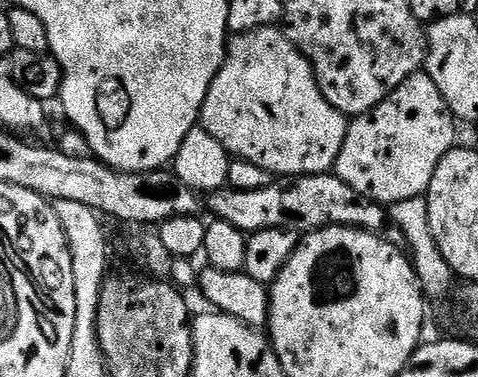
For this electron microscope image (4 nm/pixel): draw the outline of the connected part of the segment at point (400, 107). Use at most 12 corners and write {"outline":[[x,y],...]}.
{"outline":[[424,70],[349,123],[334,175],[424,196],[458,120]]}

